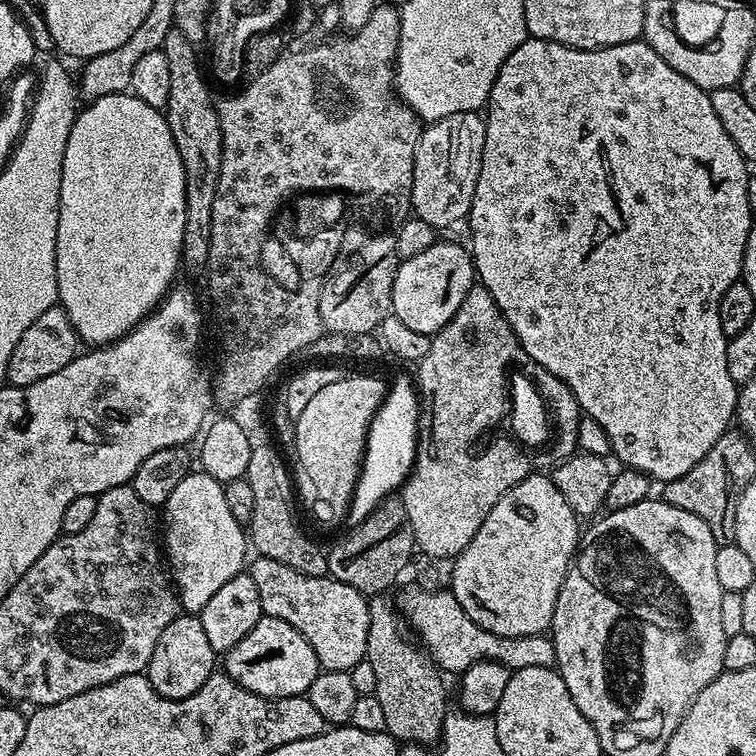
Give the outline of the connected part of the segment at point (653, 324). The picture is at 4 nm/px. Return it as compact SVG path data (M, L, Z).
M529 38L522 42L522 46L518 46L518 50L514 50L514 54L510 54L510 58L506 58L502 70L498 70L498 78L488 95L484 125L486 126L486 146L482 146L482 166L478 174L478 186L474 190L472 205L466 217L468 232L472 235L472 244L470 243L472 267L476 269L479 283L486 290L490 290L490 294L496 305L502 310L506 322L510 322L520 343L521 353L525 357L529 356L535 367L550 370L550 374L554 374L554 378L562 378L562 382L566 382L566 386L570 386L574 398L580 402L581 413L594 418L594 422L598 422L602 426L602 430L606 430L606 438L610 438L612 447L611 455L617 456L623 467L634 468L656 482L667 482L680 478L688 470L693 469L698 462L701 462L702 458L708 457L712 448L717 447L724 440L722 439L724 431L727 430L728 423L730 425L733 423L736 415L738 385L734 382L734 378L730 378L730 370L726 370L726 346L729 337L722 334L722 322L718 318L718 302L722 302L722 294L726 294L726 290L730 290L730 286L741 279L744 270L746 242L750 230L754 226L754 213L750 210L750 202L746 198L750 168L738 150L738 146L734 146L734 142L730 142L730 134L726 134L722 122L718 122L718 114L714 114L711 95L703 88L694 86L694 82L690 82L690 78L682 78L682 74L678 74L678 70L674 70L674 66L666 63L651 46L644 43L643 39L609 48L571 48L558 42Z

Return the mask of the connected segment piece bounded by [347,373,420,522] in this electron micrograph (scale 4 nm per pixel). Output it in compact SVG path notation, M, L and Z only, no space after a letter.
M398 375L389 383L383 406L376 412L368 427L367 446L360 467L360 477L348 507L347 519L359 522L367 518L381 501L403 485L412 469L416 454L416 433L419 432L419 393L413 377Z

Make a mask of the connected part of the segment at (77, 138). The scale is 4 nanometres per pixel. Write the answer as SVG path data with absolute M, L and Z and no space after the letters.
M119 92L118 94L110 94L103 96L97 100L85 103L83 107L76 113L76 121L70 130L70 138L66 138L66 154L62 158L62 190L60 191L60 213L58 214L58 238L56 239L56 277L58 278L58 301L59 307L63 308L65 314L70 318L70 322L74 326L77 336L88 346L103 346L111 344L113 340L121 339L127 336L131 328L136 327L140 321L145 320L150 313L155 312L156 305L168 295L173 287L172 279L176 276L176 267L181 267L182 261L180 251L182 250L182 230L186 226L186 190L184 189L184 167L182 166L182 158L178 154L178 146L174 146L174 138L170 134L170 126L168 125L165 113L158 108L146 106L146 102L142 102L138 97L128 92Z

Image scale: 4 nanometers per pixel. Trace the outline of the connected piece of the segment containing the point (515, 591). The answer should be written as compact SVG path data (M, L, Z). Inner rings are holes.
M529 474L501 498L490 514L486 514L486 522L482 522L478 534L474 534L474 542L470 542L470 546L451 561L450 590L454 598L458 598L462 610L466 610L482 630L490 630L490 634L539 636L547 633L552 627L558 590L562 590L562 582L582 539L580 524L566 498L562 498L558 486L554 486L551 475Z

